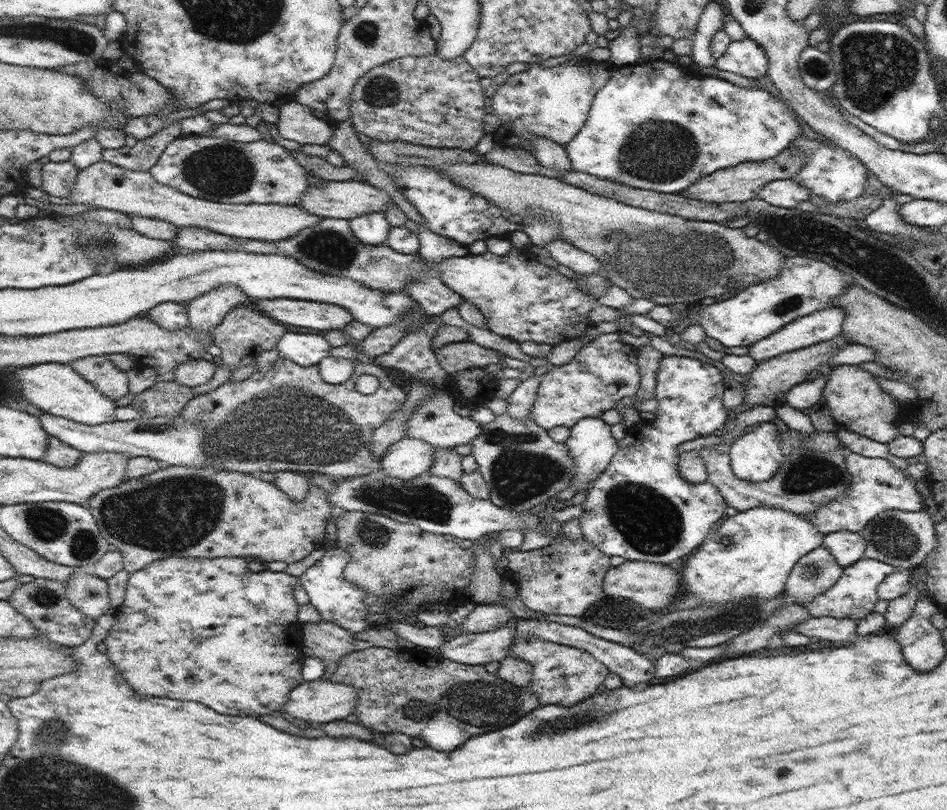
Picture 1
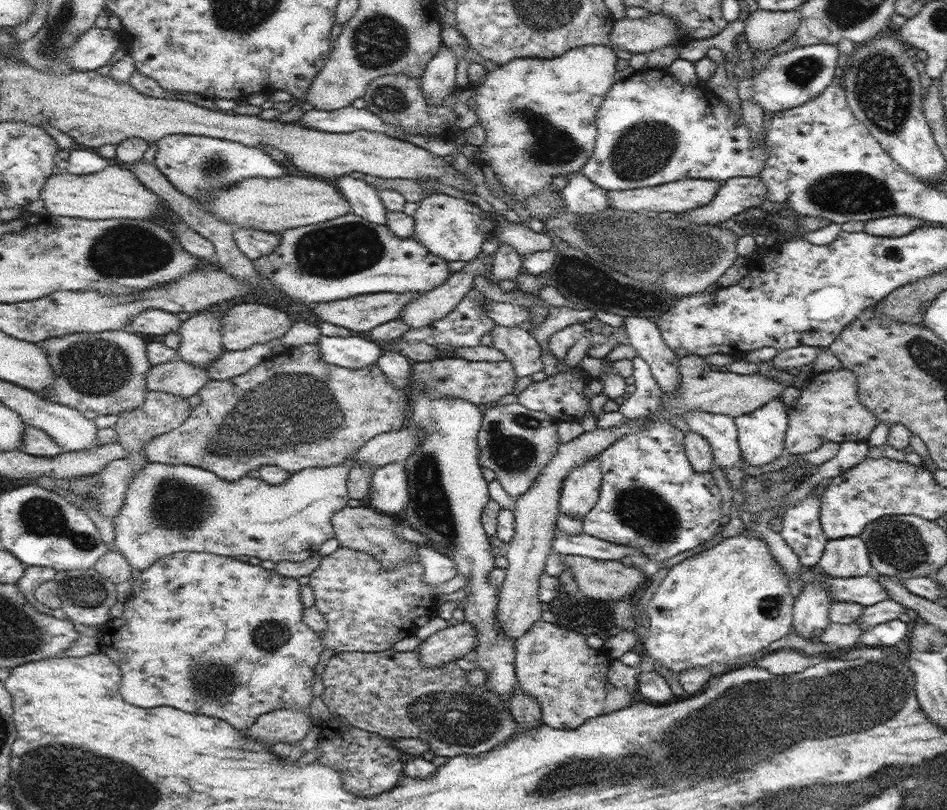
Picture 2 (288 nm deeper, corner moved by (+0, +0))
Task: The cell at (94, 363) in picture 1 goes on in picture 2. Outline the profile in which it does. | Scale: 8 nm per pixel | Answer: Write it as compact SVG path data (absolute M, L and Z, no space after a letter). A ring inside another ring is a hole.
M131 330L71 334L45 340L51 366L55 368L55 388L47 392L47 400L71 406L89 416L123 414L147 404L147 376L155 368L149 356L149 344Z

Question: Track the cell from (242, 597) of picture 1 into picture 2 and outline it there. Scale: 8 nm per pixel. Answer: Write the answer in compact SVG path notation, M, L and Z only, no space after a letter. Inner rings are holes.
M175 552L173 556L161 558L153 568L141 572L139 578L135 578L133 584L133 596L125 602L125 612L123 620L125 624L121 628L105 630L99 642L99 652L107 654L109 658L115 660L119 670L123 672L123 696L131 700L131 704L137 704L141 708L157 708L157 706L171 706L179 708L183 712L199 712L205 716L215 716L219 720L229 722L233 728L247 730L251 724L257 722L257 716L263 716L273 710L293 710L301 712L307 710L311 700L313 700L313 674L315 666L319 662L323 648L321 636L313 632L305 622L303 622L303 604L301 604L301 586L297 584L295 578L281 576L275 570L263 570L261 566L251 566L247 562L239 562L231 556L215 556L211 552Z

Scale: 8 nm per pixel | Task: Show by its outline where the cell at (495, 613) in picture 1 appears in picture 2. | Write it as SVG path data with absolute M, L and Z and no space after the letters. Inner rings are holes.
M459 622L455 626L447 626L445 630L437 630L431 638L423 640L417 648L419 660L423 668L439 668L449 662L457 662L459 658L469 658L477 646L477 632L469 622Z

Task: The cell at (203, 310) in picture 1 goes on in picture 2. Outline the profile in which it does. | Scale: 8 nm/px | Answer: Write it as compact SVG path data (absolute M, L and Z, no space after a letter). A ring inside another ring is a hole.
M195 312L189 320L181 322L177 330L181 336L177 358L195 366L209 368L225 352L221 318L221 312Z

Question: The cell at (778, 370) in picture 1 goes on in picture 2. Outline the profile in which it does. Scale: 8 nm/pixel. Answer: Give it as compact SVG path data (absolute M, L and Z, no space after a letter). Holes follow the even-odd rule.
M693 354L679 358L679 374L681 374L679 390L673 396L667 396L667 394L661 396L663 410L661 410L659 416L645 416L645 418L637 418L637 420L627 420L625 424L615 426L611 430L595 428L591 432L583 432L573 442L559 444L555 456L549 460L549 464L545 466L541 476L537 476L535 484L531 484L531 488L523 496L515 498L515 510L513 510L515 534L509 540L509 544L505 544L507 578L499 586L499 596L497 596L497 624L499 624L505 638L511 638L515 642L537 620L541 620L543 608L541 608L541 600L539 600L539 594L537 594L539 576L545 574L543 572L545 558L553 552L551 544L555 542L557 516L561 512L559 510L559 494L561 494L561 486L563 486L565 476L573 468L585 464L593 456L599 456L603 450L613 446L623 434L645 430L647 424L667 422L669 416L673 416L677 420L687 410L703 410L703 412L713 412L713 414L737 418L737 416L749 414L749 412L755 412L757 408L761 408L763 404L767 404L771 400L781 400L781 392L785 390L781 384L777 384L777 382L773 382L773 380L761 376L761 374L743 376L743 374L713 370L709 364L705 364L701 360L701 356L693 356Z

